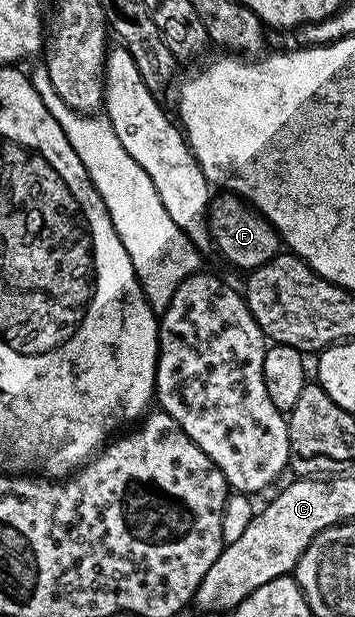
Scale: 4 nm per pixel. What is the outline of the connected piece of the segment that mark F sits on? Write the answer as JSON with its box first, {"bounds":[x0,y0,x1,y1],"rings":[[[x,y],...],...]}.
{"bounds":[209,191,282,273],"rings":[[[221,191],[209,200],[209,237],[212,246],[233,267],[242,267],[245,273],[271,261],[282,250],[281,236],[265,220],[260,211],[246,203],[232,191]]]}

